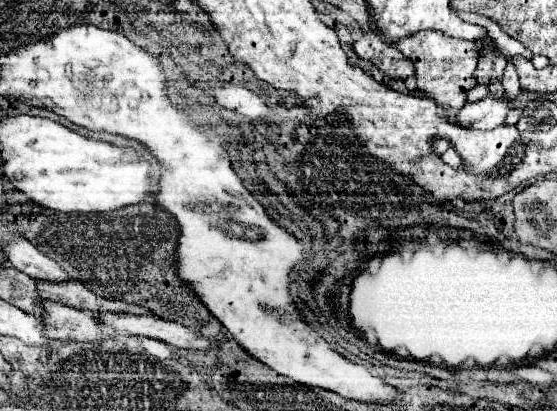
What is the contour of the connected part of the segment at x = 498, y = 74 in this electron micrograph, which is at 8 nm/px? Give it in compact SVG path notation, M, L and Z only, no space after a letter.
M498 50L490 54L482 54L476 68L476 80L482 84L490 84L496 78L502 78L502 72L506 68L506 56Z

